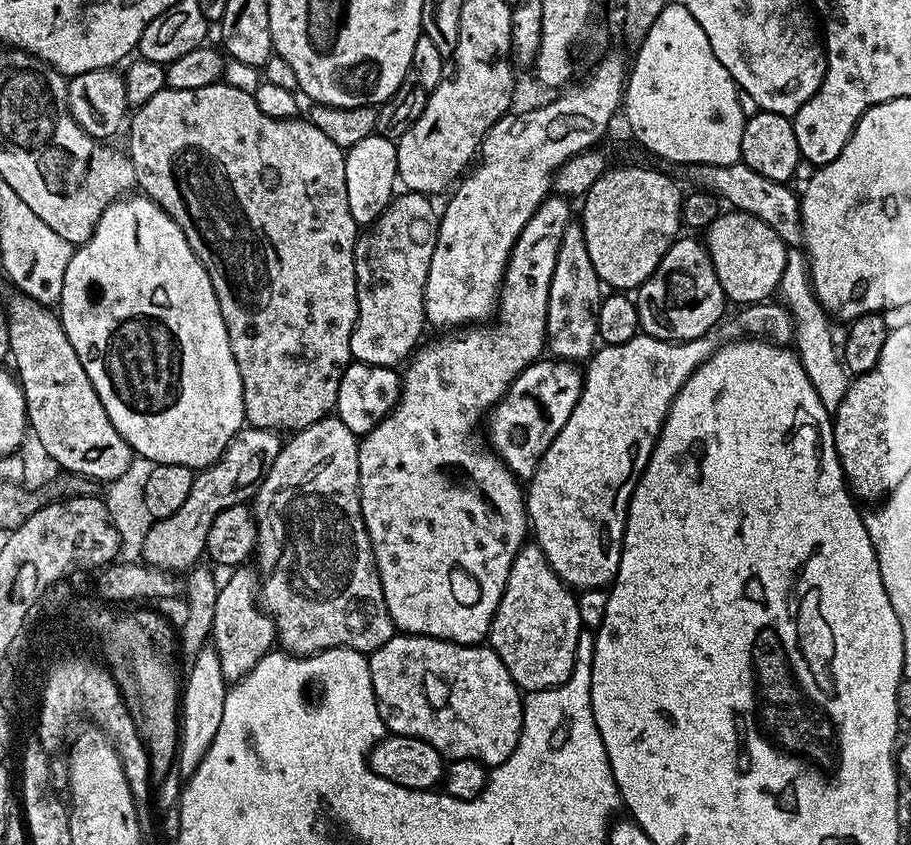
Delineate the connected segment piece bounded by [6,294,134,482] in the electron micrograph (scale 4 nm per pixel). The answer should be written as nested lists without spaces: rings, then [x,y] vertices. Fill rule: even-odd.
[[[13,295],[6,306],[10,360],[16,363],[14,370],[26,398],[31,435],[45,448],[49,458],[63,471],[65,468],[73,472],[73,477],[87,478],[92,482],[111,482],[121,477],[129,469],[134,457],[132,447],[126,438],[118,434],[118,430],[114,430],[114,422],[110,422],[106,406],[102,406],[102,398],[94,394],[94,386],[90,386],[90,378],[86,378],[86,370],[82,370],[82,362],[78,362],[78,354],[74,354],[74,346],[70,346],[70,338],[66,338],[59,315],[51,307],[40,305],[34,298]]]

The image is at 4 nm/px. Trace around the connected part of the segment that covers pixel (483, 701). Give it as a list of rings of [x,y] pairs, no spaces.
[[[397,634],[390,638],[390,642],[378,646],[378,650],[371,652],[368,656],[368,665],[370,666],[370,674],[374,682],[374,694],[378,702],[378,714],[382,714],[382,722],[389,733],[397,736],[413,736],[422,742],[430,742],[430,746],[434,746],[434,750],[438,750],[441,756],[447,758],[449,761],[474,758],[478,762],[485,764],[485,766],[495,766],[506,762],[506,758],[510,758],[510,754],[514,754],[514,750],[520,741],[522,718],[524,717],[522,692],[521,689],[517,688],[510,670],[506,670],[502,658],[498,658],[498,654],[492,647],[485,646],[483,643],[455,644],[453,640],[443,640],[442,638]]]

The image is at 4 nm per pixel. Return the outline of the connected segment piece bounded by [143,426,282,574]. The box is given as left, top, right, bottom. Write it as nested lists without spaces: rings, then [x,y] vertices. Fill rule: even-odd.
[[[241,428],[216,463],[199,469],[193,475],[190,498],[186,498],[182,510],[178,510],[178,514],[172,514],[170,518],[162,518],[153,523],[146,534],[143,559],[149,565],[168,569],[175,574],[195,569],[205,555],[206,538],[210,534],[210,526],[214,526],[214,518],[218,518],[222,510],[230,510],[230,506],[243,504],[249,499],[253,489],[274,466],[281,447],[281,437],[268,428]]]

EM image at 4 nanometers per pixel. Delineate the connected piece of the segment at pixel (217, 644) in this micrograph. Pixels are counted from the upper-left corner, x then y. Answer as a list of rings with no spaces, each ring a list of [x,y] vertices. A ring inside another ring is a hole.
[[[237,566],[227,575],[228,581],[219,585],[210,640],[218,654],[218,662],[222,662],[224,679],[235,682],[250,674],[260,659],[273,651],[277,643],[276,623],[258,599],[261,577],[255,567]]]

